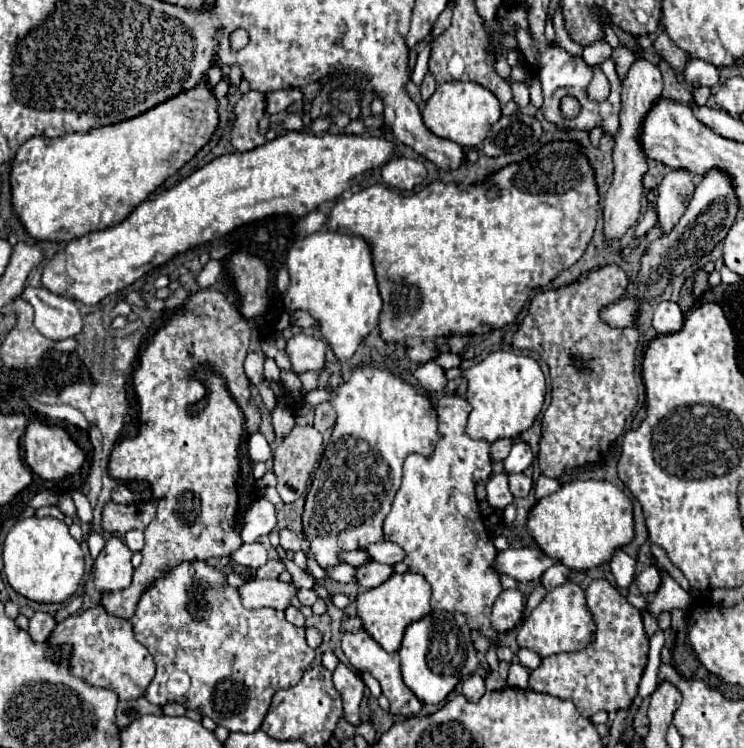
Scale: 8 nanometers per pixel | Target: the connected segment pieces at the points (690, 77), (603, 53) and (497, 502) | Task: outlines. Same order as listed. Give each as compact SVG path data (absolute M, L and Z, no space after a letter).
M688 58L686 66L684 66L684 80L688 84L692 84L694 88L698 86L716 86L718 82L718 68L712 66L710 62L704 62L704 60L694 60L694 58Z
M604 40L604 42L596 42L596 44L592 44L592 46L586 46L582 58L584 58L584 62L586 62L590 68L598 70L598 68L602 66L602 62L610 58L610 54L612 54L612 48L610 48L610 44Z
M506 474L490 476L490 480L486 484L486 492L488 492L486 500L494 512L500 512L506 504L510 504L514 500L512 492L508 490L508 476Z

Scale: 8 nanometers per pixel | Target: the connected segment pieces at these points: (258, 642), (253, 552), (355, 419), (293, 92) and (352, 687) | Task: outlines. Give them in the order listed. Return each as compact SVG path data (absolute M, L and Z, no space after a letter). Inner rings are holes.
M204 560L182 562L170 568L164 578L156 578L152 586L142 592L132 624L136 640L148 648L156 662L156 676L146 688L146 700L158 706L178 702L188 710L196 710L202 716L212 718L218 726L224 726L230 732L258 730L274 692L296 686L314 662L314 650L306 644L304 628L290 624L282 610L244 608L240 604L238 588L228 584L222 570L206 564ZM174 670L184 670L190 676L190 688L182 696L170 694L166 686Z
M254 542L254 544L244 544L240 550L236 550L232 554L234 562L240 564L240 566L246 566L246 568L258 568L258 566L264 566L268 562L268 556L266 556L266 548L260 544L260 542Z
M356 368L348 382L344 382L336 392L326 392L324 388L312 390L306 394L308 402L332 402L338 412L338 422L334 426L332 438L324 450L320 460L320 468L316 470L314 482L306 496L304 506L304 534L310 542L316 562L326 568L332 564L340 564L340 550L360 550L372 542L382 542L382 524L390 512L390 504L400 486L402 464L408 454L432 454L434 444L438 442L438 416L430 398L418 394L414 386L410 386L400 376L394 376L386 370L378 368Z
M288 88L288 90L276 90L274 94L268 94L266 98L266 112L268 114L278 114L284 112L290 104L302 100L302 92L298 88Z
M338 664L338 668L332 674L332 682L336 690L342 696L342 706L346 720L357 727L361 724L359 706L364 696L364 682L358 674L354 674L346 664Z

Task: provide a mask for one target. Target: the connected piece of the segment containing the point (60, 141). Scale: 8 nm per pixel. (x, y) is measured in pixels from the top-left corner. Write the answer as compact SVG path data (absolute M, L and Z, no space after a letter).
M204 78L204 80L200 80L200 84L196 84L196 88L190 88L188 92L180 92L180 96L172 96L172 100L166 100L164 104L158 104L156 108L150 108L148 112L142 112L140 116L122 120L120 124L108 124L104 128L92 128L92 130L80 132L80 134L78 132L72 132L72 134L58 136L58 138L46 138L46 136L30 138L28 142L24 142L20 146L20 150L16 152L14 164L12 164L10 184L12 184L12 204L14 204L14 210L20 216L24 228L36 240L64 240L64 242L68 242L68 240L80 238L80 236L84 236L88 232L96 232L96 230L102 230L102 228L120 224L138 204L142 204L156 188L160 188L166 182L166 178L174 176L190 158L194 158L208 144L208 140L212 138L212 134L218 128L218 122L220 122L220 116L218 116L218 100L214 96L214 90L208 86L208 80Z

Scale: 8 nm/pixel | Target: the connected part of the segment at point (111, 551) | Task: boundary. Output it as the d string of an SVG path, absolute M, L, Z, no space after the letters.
M116 534L108 536L106 546L94 562L94 586L102 594L126 588L134 570L130 558L132 550L126 546L126 542Z

